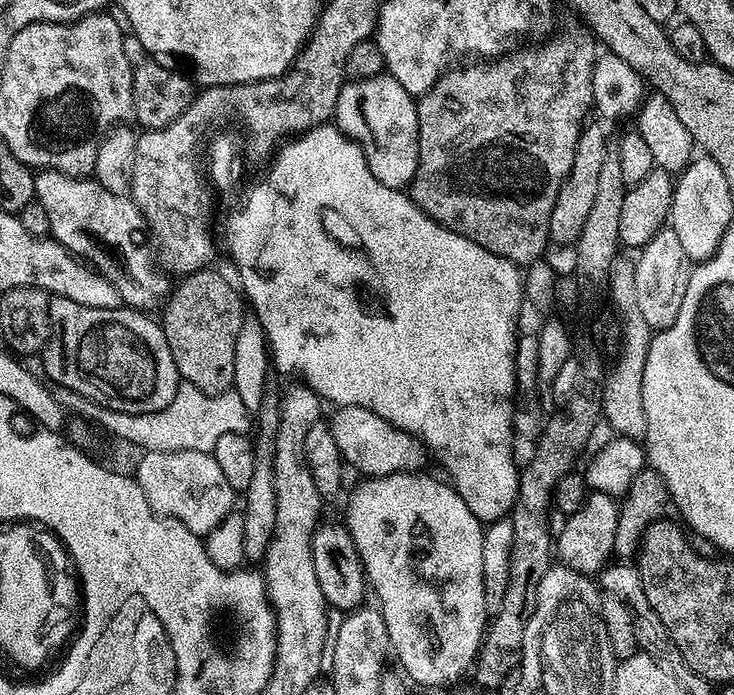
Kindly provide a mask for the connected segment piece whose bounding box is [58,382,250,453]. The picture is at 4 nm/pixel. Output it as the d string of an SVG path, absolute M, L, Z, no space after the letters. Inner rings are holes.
M180 383L176 388L176 393L174 398L170 398L170 406L166 406L162 410L157 412L151 412L150 414L130 414L129 412L123 412L122 410L110 410L106 406L102 406L98 402L94 402L90 398L86 398L86 394L78 394L74 390L69 388L60 388L58 392L58 399L60 402L60 407L64 409L65 413L72 414L74 412L76 415L81 416L84 420L93 420L94 423L98 424L100 427L105 428L112 436L117 436L120 440L125 440L128 444L137 444L140 450L144 452L173 452L174 450L198 450L199 452L211 452L214 450L214 442L218 442L218 438L222 438L222 434L234 434L235 432L248 432L250 426L248 426L248 420L250 420L250 413L246 410L246 406L242 402L242 398L238 396L235 390L229 390L223 392L222 394L202 394L202 390L198 390L198 386L190 386L186 383Z

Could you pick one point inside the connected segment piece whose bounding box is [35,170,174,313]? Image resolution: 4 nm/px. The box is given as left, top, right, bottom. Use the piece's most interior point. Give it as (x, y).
(108, 232)

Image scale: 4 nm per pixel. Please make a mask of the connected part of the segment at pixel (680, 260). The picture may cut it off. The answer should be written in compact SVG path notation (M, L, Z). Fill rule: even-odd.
M665 226L660 229L650 242L646 242L644 248L639 249L635 257L636 265L634 266L634 290L636 291L636 309L646 318L646 322L654 330L668 328L678 318L678 310L682 307L682 298L686 298L686 285L690 282L694 262L686 256L685 249L675 234L671 226Z

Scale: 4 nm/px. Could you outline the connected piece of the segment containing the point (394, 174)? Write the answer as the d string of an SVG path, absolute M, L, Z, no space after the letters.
M381 74L345 82L338 94L334 123L360 147L382 186L404 190L411 185L418 166L416 100L393 76Z

